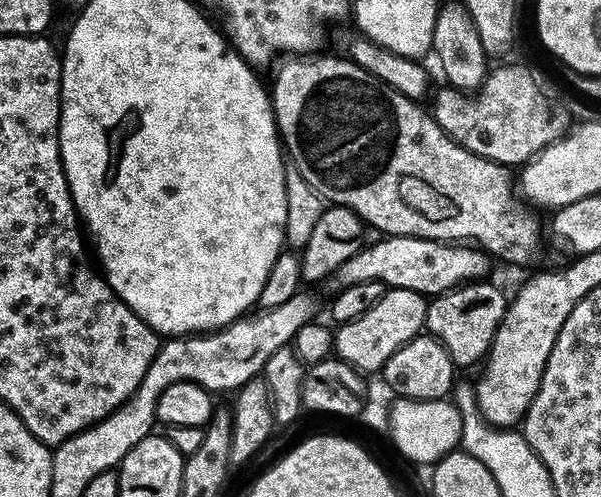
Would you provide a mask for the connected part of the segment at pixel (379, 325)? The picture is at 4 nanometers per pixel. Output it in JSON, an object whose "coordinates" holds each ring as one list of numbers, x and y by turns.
{"coordinates":[[386,290,383,301,375,305,354,323,342,323,335,331,336,358,351,366,365,377,384,372,387,361,399,353,413,339,418,339,426,330,425,322,430,300,419,293]]}

